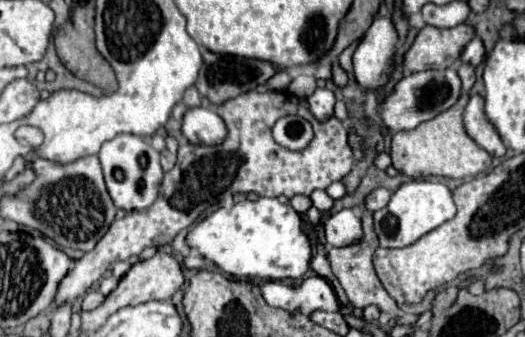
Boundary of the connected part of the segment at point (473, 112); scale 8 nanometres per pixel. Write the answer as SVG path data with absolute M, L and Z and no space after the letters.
M470 96L470 102L464 108L464 128L466 134L478 142L490 156L504 158L506 146L502 144L500 136L496 134L494 126L486 120L484 114L484 98L482 96Z

